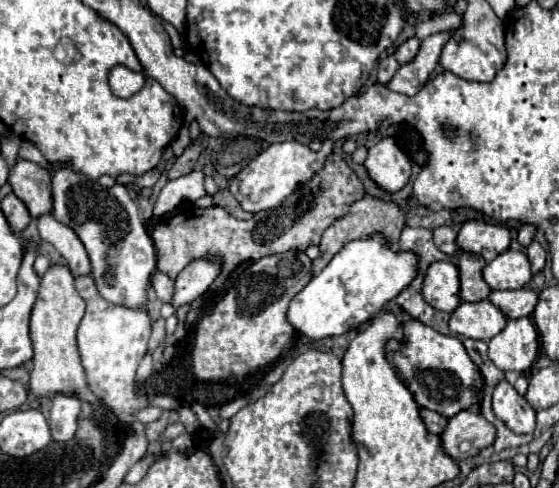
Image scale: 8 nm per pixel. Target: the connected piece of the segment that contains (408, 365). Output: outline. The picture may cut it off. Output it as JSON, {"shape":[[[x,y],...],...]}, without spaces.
{"shape":[[[418,320],[404,324],[404,336],[406,340],[400,344],[396,340],[386,344],[386,356],[422,408],[452,418],[480,400],[482,374],[456,336],[444,336]]]}

